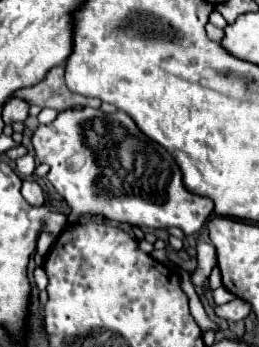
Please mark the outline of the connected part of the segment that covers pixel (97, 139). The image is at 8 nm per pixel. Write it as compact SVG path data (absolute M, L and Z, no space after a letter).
M94 108L60 112L54 122L38 126L32 136L32 144L36 150L36 160L50 166L46 178L76 214L96 214L108 220L144 228L176 226L186 236L192 236L200 232L214 210L214 202L210 198L196 196L184 188L180 168L172 160L172 156L160 144L142 134L136 122L126 112L104 114L102 110Z

